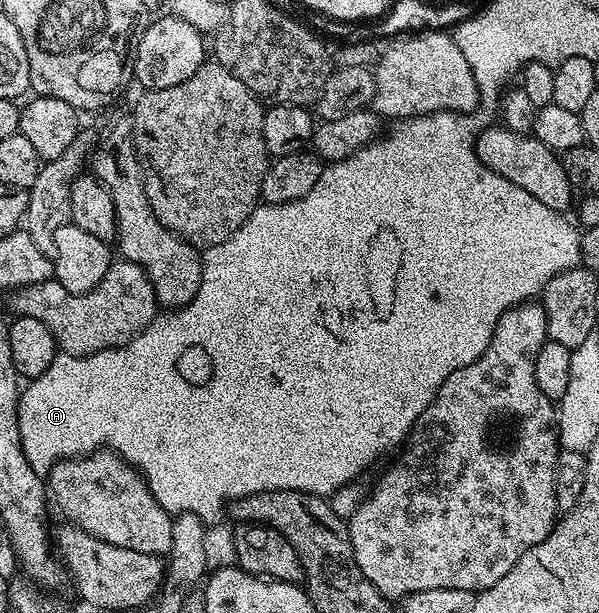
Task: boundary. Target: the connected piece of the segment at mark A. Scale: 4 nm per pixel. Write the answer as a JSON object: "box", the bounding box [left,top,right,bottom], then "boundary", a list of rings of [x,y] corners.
{"box":[19,111,580,523],"boundary":[[[448,111],[446,113],[426,113],[420,117],[408,117],[392,124],[395,126],[388,131],[387,138],[385,138],[385,133],[382,139],[372,141],[364,149],[356,151],[352,157],[346,157],[344,161],[330,162],[324,168],[321,179],[317,179],[317,187],[313,187],[313,191],[309,191],[309,195],[305,195],[293,203],[281,203],[280,205],[260,203],[256,205],[255,210],[249,215],[249,219],[245,219],[245,223],[241,223],[241,227],[237,227],[237,231],[233,231],[233,235],[229,235],[229,239],[225,239],[225,243],[217,243],[211,250],[202,254],[203,278],[201,279],[201,287],[197,287],[197,295],[193,295],[190,305],[185,305],[183,308],[174,311],[160,312],[151,320],[149,327],[145,327],[145,331],[141,331],[141,335],[134,337],[129,344],[124,345],[121,349],[106,349],[88,357],[74,357],[62,351],[56,352],[53,363],[49,363],[49,371],[45,371],[45,375],[28,380],[25,388],[19,394],[21,443],[25,457],[29,459],[32,467],[37,471],[43,471],[48,468],[49,464],[66,461],[80,455],[90,455],[106,447],[110,452],[118,453],[130,465],[138,468],[149,487],[149,491],[157,499],[157,503],[161,503],[161,507],[165,507],[167,513],[172,515],[192,513],[200,517],[205,523],[211,523],[211,521],[217,520],[222,513],[224,516],[230,502],[239,497],[248,497],[261,491],[296,489],[302,493],[318,493],[320,495],[336,493],[343,485],[352,484],[356,479],[359,479],[355,477],[361,476],[363,469],[369,468],[382,453],[387,453],[390,449],[395,448],[398,450],[406,442],[408,433],[415,426],[415,420],[425,411],[425,407],[429,407],[429,403],[433,403],[441,383],[445,383],[445,379],[449,379],[449,375],[453,375],[453,371],[476,361],[485,351],[485,347],[489,347],[489,339],[497,327],[497,319],[501,319],[501,315],[515,305],[522,305],[524,301],[538,298],[542,294],[543,288],[549,283],[549,279],[553,279],[553,275],[557,275],[566,269],[574,269],[580,264],[580,230],[574,224],[571,226],[563,213],[545,207],[545,203],[537,203],[537,199],[533,199],[533,195],[529,195],[529,191],[521,191],[521,187],[517,187],[517,183],[497,175],[481,163],[481,159],[475,154],[475,138],[477,136],[475,119],[471,115]]]}

